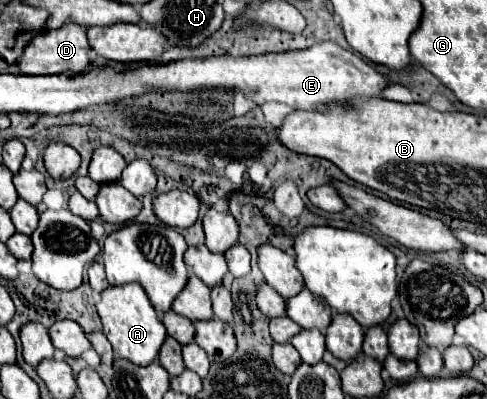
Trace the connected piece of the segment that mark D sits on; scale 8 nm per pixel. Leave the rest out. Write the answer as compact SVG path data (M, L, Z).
M69 23L63 25L61 29L55 31L45 31L41 33L23 53L21 61L19 61L19 69L25 75L51 75L51 73L63 73L63 71L85 71L85 67L89 67L93 61L87 55L91 45L87 39L87 29L85 25L77 25L77 23Z

